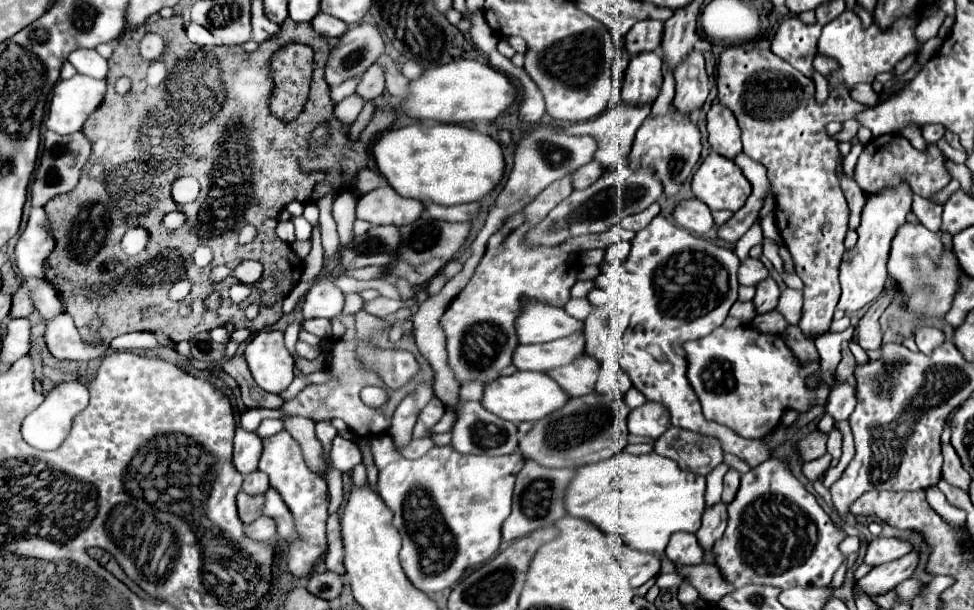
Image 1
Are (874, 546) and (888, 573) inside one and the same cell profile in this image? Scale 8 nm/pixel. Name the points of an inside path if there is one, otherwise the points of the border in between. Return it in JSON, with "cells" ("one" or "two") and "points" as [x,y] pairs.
{"cells":"two","points":[[873,568],[900,559],[900,557],[904,557],[904,555],[913,550]]}

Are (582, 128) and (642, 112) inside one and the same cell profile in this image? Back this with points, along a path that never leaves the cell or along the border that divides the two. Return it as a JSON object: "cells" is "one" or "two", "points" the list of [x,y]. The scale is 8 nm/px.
{"cells":"one","points":[[612,117]]}

